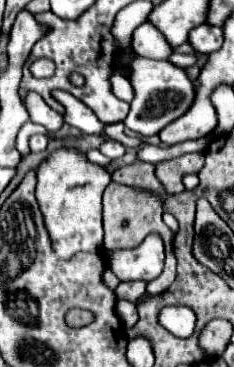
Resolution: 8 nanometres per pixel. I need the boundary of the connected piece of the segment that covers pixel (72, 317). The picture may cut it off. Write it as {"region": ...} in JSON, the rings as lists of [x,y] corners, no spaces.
{"region":[[[70,310],[68,314],[66,314],[66,322],[70,324],[70,326],[86,326],[88,324],[88,312],[84,312],[84,310]]]}

